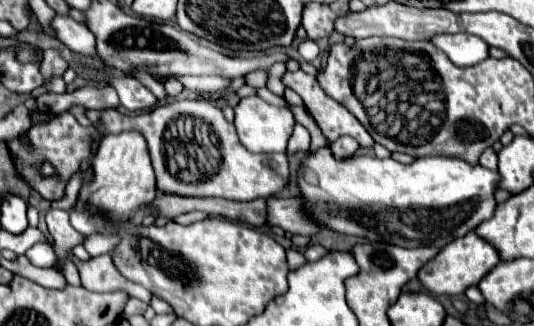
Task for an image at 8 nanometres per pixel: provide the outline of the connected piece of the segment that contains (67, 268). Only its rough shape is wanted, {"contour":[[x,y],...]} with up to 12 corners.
{"contour":[[67,259],[61,273],[73,285],[81,285],[77,267]]}

